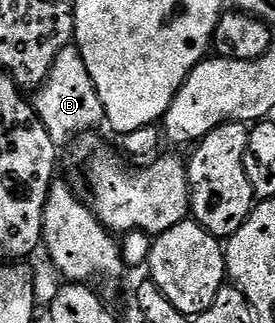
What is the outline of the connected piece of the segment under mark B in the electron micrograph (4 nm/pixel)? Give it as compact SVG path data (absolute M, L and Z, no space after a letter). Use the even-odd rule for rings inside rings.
M71 43L59 51L51 71L45 82L31 97L33 110L39 115L43 127L47 127L47 135L58 147L65 147L68 141L76 139L80 133L93 129L105 121L103 103L99 103L99 91L95 91L95 83L91 83L91 75L87 75L87 63L83 63L83 55Z

